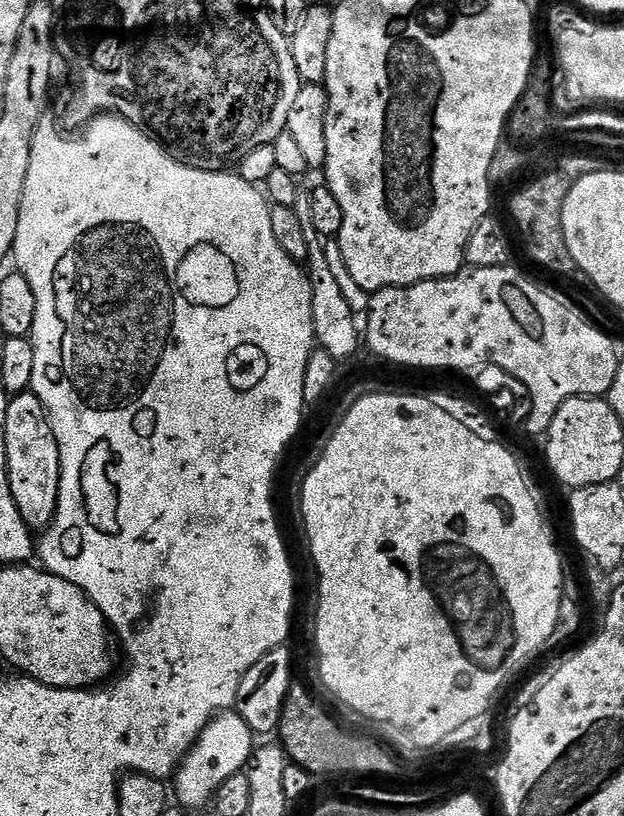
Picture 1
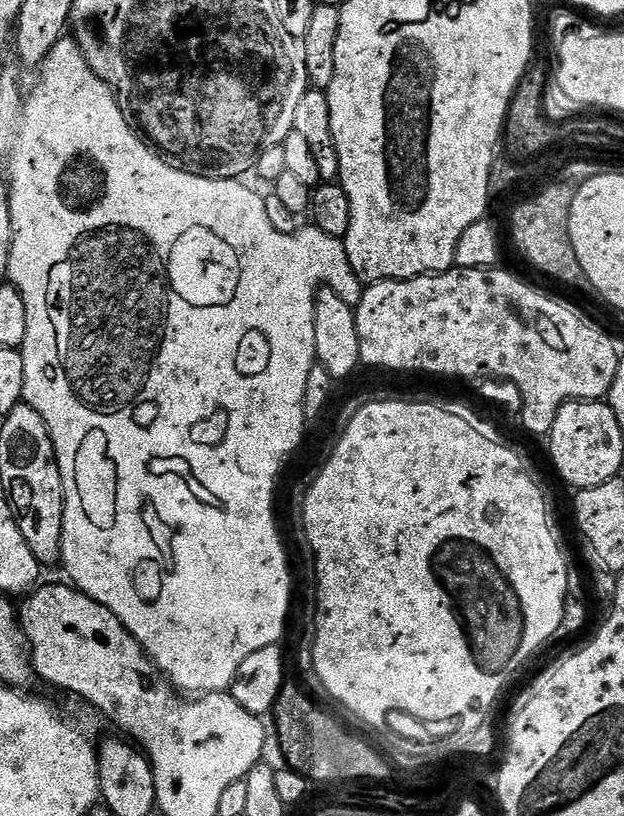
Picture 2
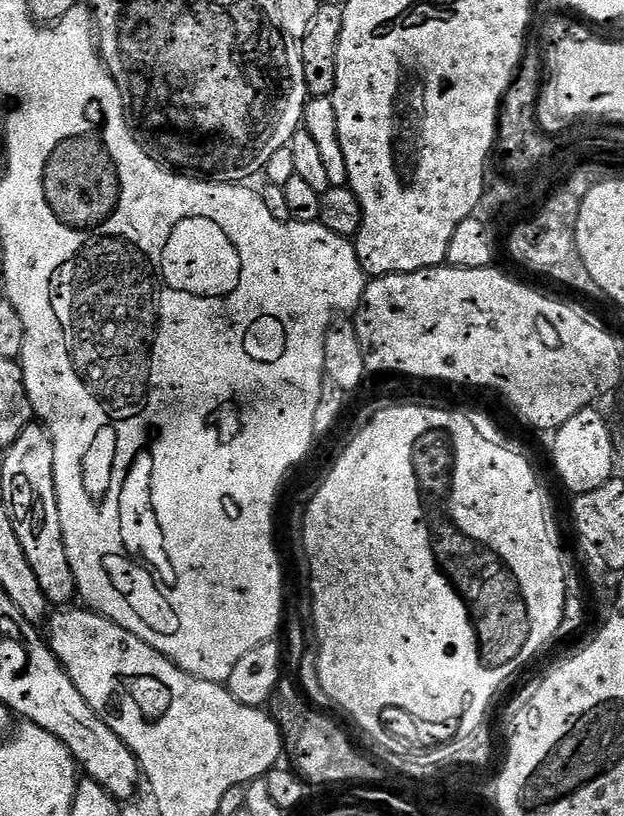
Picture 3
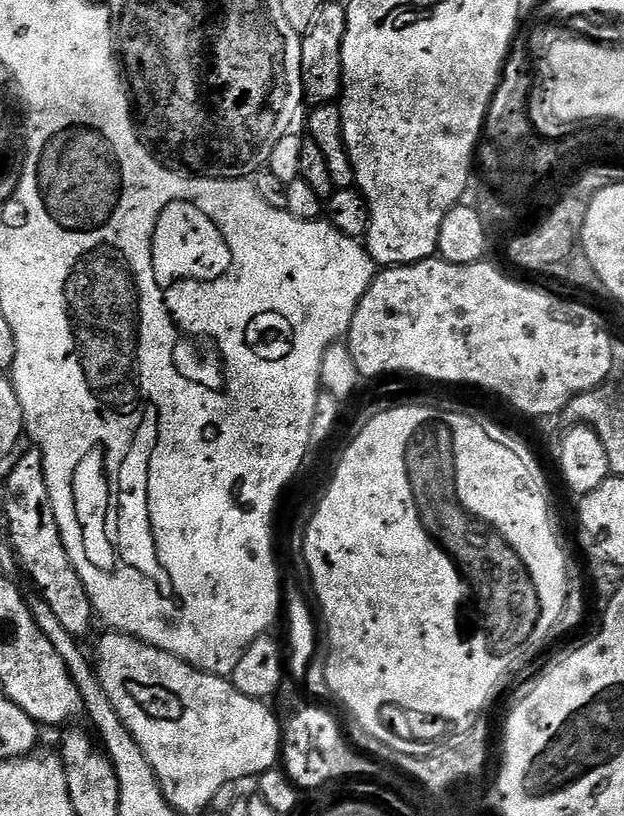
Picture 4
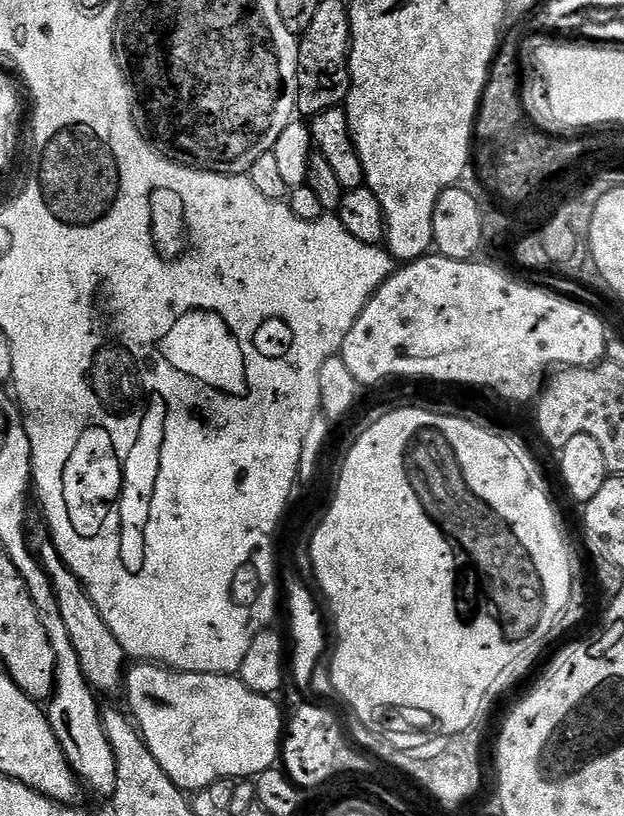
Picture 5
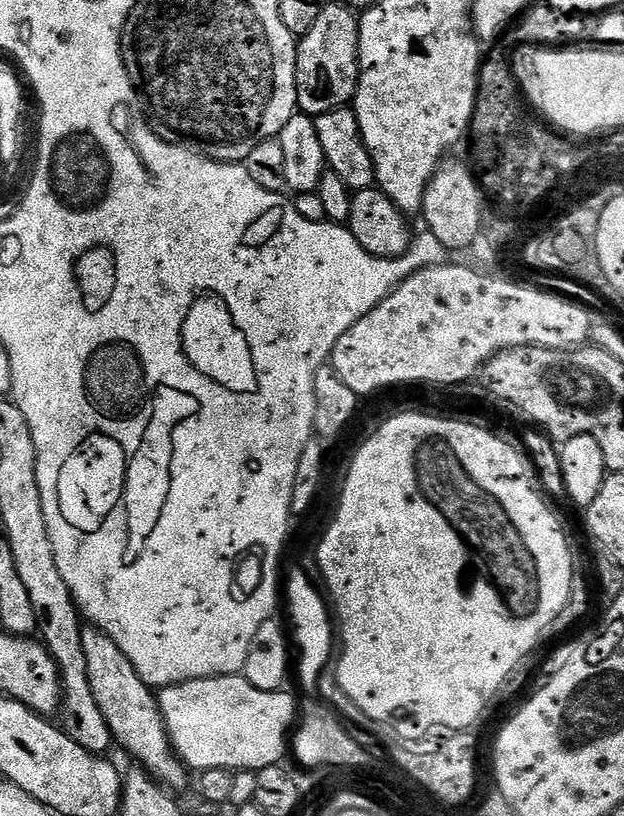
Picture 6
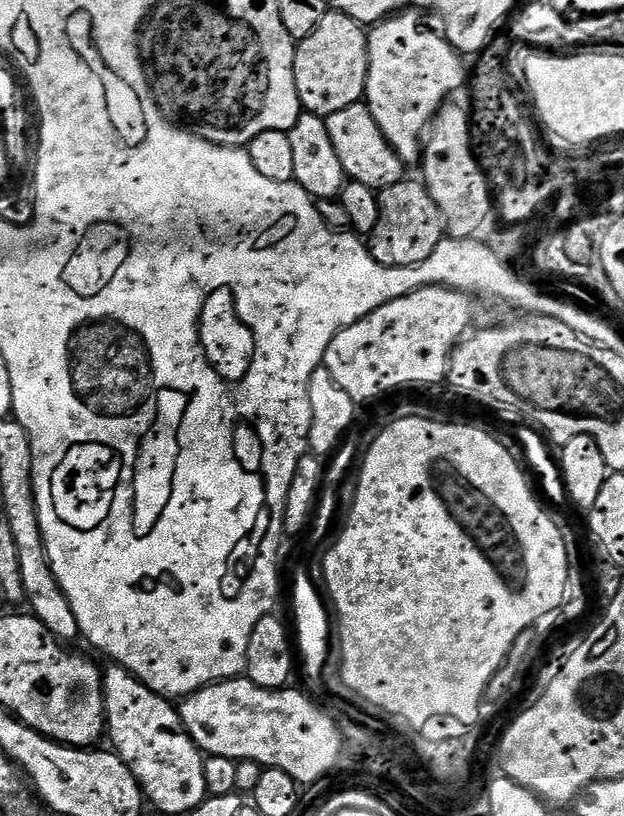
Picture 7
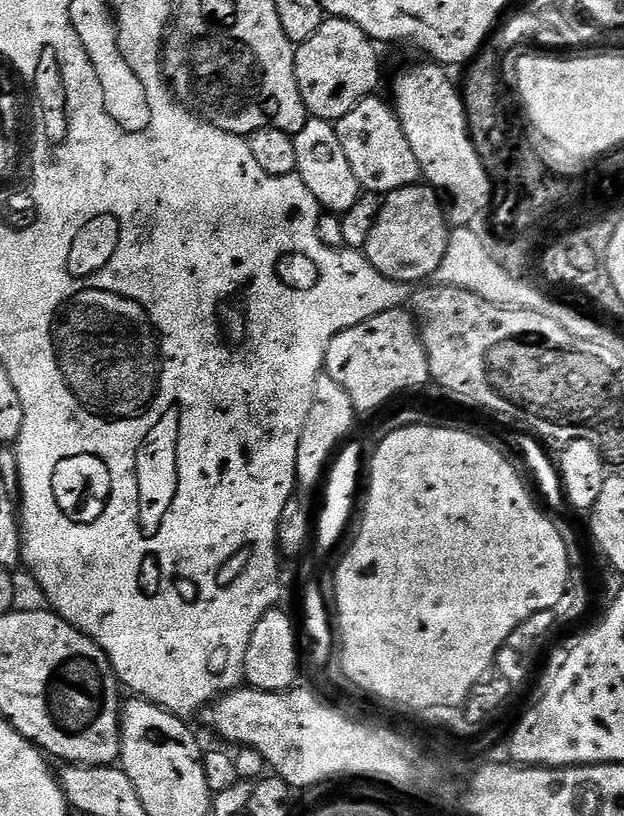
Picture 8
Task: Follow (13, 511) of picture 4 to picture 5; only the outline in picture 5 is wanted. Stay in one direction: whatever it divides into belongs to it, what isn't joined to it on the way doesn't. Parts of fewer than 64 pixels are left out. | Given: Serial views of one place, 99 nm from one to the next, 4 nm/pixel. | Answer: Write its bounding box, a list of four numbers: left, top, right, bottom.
[30,530,126,693]

